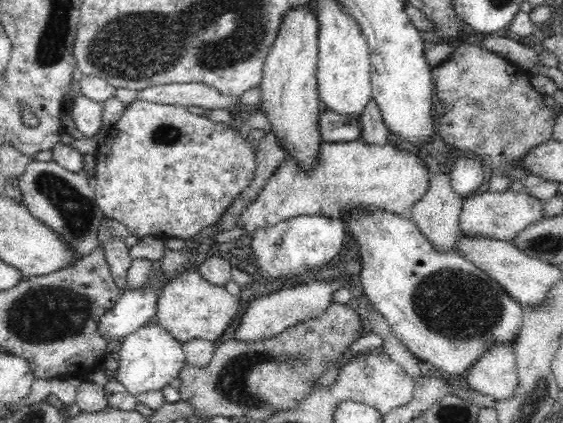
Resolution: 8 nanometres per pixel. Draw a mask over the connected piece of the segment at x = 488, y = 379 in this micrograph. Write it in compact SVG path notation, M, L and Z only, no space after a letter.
M515 342L493 344L479 359L476 359L473 365L466 371L467 385L473 390L480 391L485 395L491 395L497 402L513 397L518 382L513 345L515 345Z

